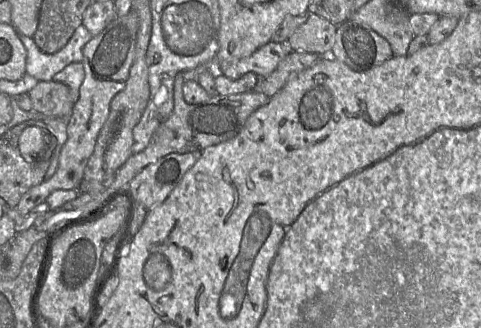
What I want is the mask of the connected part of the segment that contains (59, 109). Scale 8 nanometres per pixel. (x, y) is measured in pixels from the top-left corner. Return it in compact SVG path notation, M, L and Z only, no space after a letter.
M53 80L39 81L28 95L32 101L33 110L64 120L68 119L75 104L70 88L64 83Z

